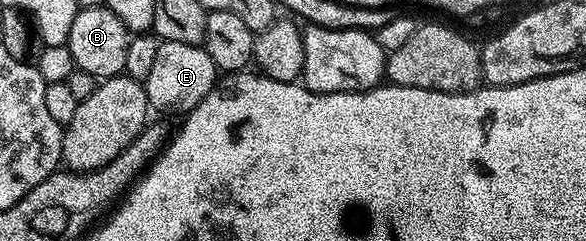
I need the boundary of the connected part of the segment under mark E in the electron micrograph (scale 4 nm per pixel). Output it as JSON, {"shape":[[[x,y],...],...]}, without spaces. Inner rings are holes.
{"shape":[[[161,41],[151,72],[143,82],[150,106],[161,113],[184,115],[198,105],[219,80],[219,70],[201,45]]]}

